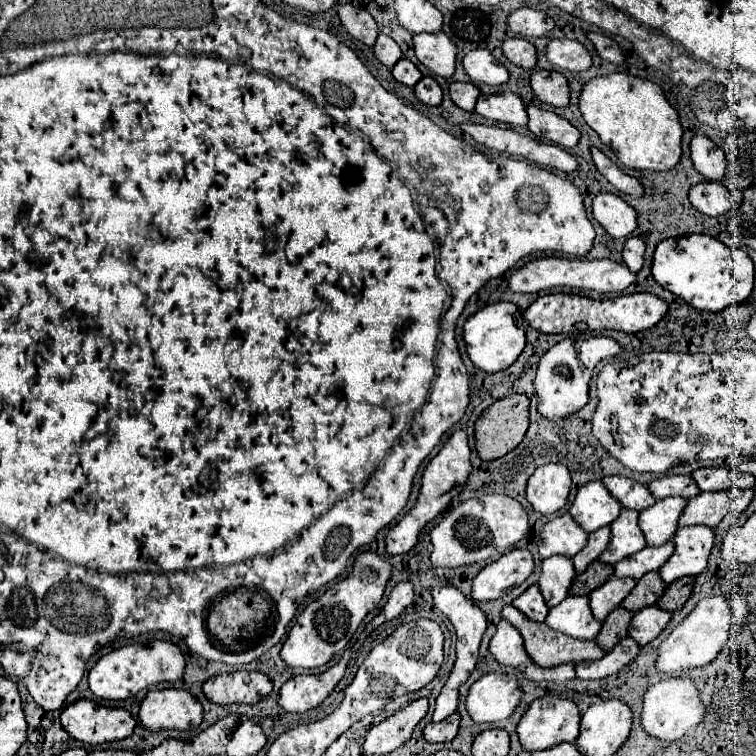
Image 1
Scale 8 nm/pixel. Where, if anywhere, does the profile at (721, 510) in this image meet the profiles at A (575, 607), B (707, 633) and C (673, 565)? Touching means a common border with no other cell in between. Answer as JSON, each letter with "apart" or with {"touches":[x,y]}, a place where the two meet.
{"A":"apart","B":"apart","C":{"touches":[696,524]}}

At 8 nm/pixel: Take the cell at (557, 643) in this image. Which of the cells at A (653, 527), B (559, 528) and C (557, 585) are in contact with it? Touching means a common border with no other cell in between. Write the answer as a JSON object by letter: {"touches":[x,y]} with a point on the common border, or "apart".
{"A":"apart","B":"apart","C":"apart"}

